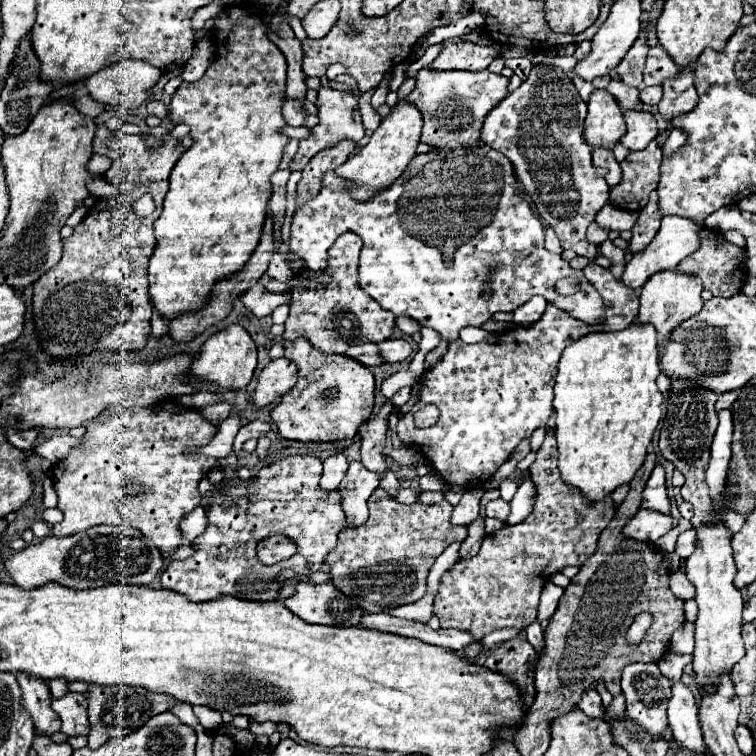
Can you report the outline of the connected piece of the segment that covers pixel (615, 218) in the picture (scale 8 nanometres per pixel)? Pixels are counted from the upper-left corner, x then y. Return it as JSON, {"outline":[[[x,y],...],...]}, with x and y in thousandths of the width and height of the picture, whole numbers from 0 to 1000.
{"outline":[[[802,270],[786,288],[786,294],[791,299],[796,299],[799,304],[833,304],[841,294],[844,283],[841,280],[828,280],[820,275],[812,275],[807,270]]]}

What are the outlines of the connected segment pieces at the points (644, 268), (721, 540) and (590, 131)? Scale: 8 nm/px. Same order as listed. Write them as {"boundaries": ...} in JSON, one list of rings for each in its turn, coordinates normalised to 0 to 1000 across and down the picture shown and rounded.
{"boundaries":[[[[878,286],[876,288],[876,299],[868,310],[868,315],[849,331],[849,333],[841,333],[836,339],[836,344],[828,349],[828,357],[823,362],[823,373],[831,378],[831,381],[849,381],[852,373],[873,360],[873,357],[884,357],[884,354],[894,354],[897,347],[902,347],[907,339],[918,336],[926,325],[926,307],[931,304],[931,299],[921,296],[915,288],[902,288],[902,286]]],[[[947,680],[944,698],[929,698],[921,706],[923,725],[910,738],[910,767],[921,775],[921,796],[923,796],[923,820],[921,820],[921,857],[918,857],[918,889],[921,905],[926,910],[942,907],[947,897],[958,889],[966,889],[968,881],[984,868],[984,849],[979,841],[981,831],[981,786],[971,775],[974,746],[968,738],[966,704],[955,693]]],[[[786,119],[778,132],[778,153],[772,164],[772,183],[786,193],[812,196],[820,180],[828,175],[823,146],[815,130],[804,119]]]]}

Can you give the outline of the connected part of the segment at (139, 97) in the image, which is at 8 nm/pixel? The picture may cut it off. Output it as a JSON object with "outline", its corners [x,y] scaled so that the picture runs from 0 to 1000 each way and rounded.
{"outline":[[[161,79],[146,85],[114,106],[114,116],[127,135],[159,143],[183,143],[196,119],[209,108],[212,93],[188,79]]]}

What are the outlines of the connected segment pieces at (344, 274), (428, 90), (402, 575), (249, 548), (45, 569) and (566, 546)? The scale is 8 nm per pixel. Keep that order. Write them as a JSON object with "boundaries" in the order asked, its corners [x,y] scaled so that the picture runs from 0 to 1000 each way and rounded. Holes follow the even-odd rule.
{"boundaries":[[[[468,307],[452,310],[442,325],[434,331],[434,352],[426,357],[437,362],[437,376],[426,381],[413,381],[413,370],[405,360],[397,360],[394,378],[384,384],[384,418],[378,423],[376,450],[407,447],[418,463],[429,468],[455,468],[468,455],[481,452],[505,452],[519,444],[521,415],[505,410],[497,397],[492,397],[474,376],[474,339],[479,317]]],[[[558,90],[550,101],[550,116],[540,124],[540,135],[550,138],[561,153],[558,188],[571,196],[619,196],[632,193],[640,153],[672,124],[672,103],[664,98],[638,95],[577,95]]],[[[505,646],[487,659],[487,675],[487,688],[479,696],[455,698],[447,722],[431,735],[437,770],[460,791],[468,788],[481,810],[516,810],[524,802],[553,796],[563,786],[563,765],[574,741],[598,717],[611,717],[619,698],[595,690],[601,669],[590,661],[569,669],[529,667]]],[[[386,601],[357,616],[344,619],[331,643],[323,643],[323,646],[302,643],[294,648],[286,648],[278,656],[278,667],[272,672],[275,698],[267,709],[262,709],[254,717],[259,730],[246,741],[228,741],[222,751],[214,757],[214,775],[230,783],[238,783],[257,796],[275,796],[280,791],[291,791],[299,786],[320,791],[320,794],[354,796],[354,794],[368,791],[368,775],[362,775],[362,765],[373,751],[386,751],[392,759],[399,759],[399,762],[407,762],[410,757],[423,754],[429,735],[444,722],[447,704],[458,693],[458,680],[450,664],[450,648],[423,648],[423,640],[421,640],[423,627],[426,627],[423,606],[410,603],[410,601]],[[302,656],[310,659],[307,669],[294,669],[294,664]],[[365,704],[384,709],[394,720],[394,733],[362,749],[349,749],[339,738],[339,720],[341,714],[354,712],[357,706],[365,706]]],[[[122,696],[119,701],[95,709],[61,709],[56,717],[42,720],[8,741],[21,775],[32,780],[50,778],[61,770],[77,770],[90,778],[130,778],[140,772],[183,772],[196,775],[214,754],[217,741],[212,728],[185,701],[172,696]]],[[[733,569],[722,571],[720,587],[701,616],[701,630],[709,640],[704,680],[683,696],[667,696],[646,706],[627,738],[606,741],[585,762],[579,788],[574,791],[574,812],[582,817],[582,831],[603,831],[624,839],[630,847],[664,831],[690,833],[712,812],[717,775],[735,757],[743,757],[746,749],[767,751],[786,733],[794,704],[815,677],[810,653],[802,653],[799,661],[780,664],[765,646],[743,638]]]]}

